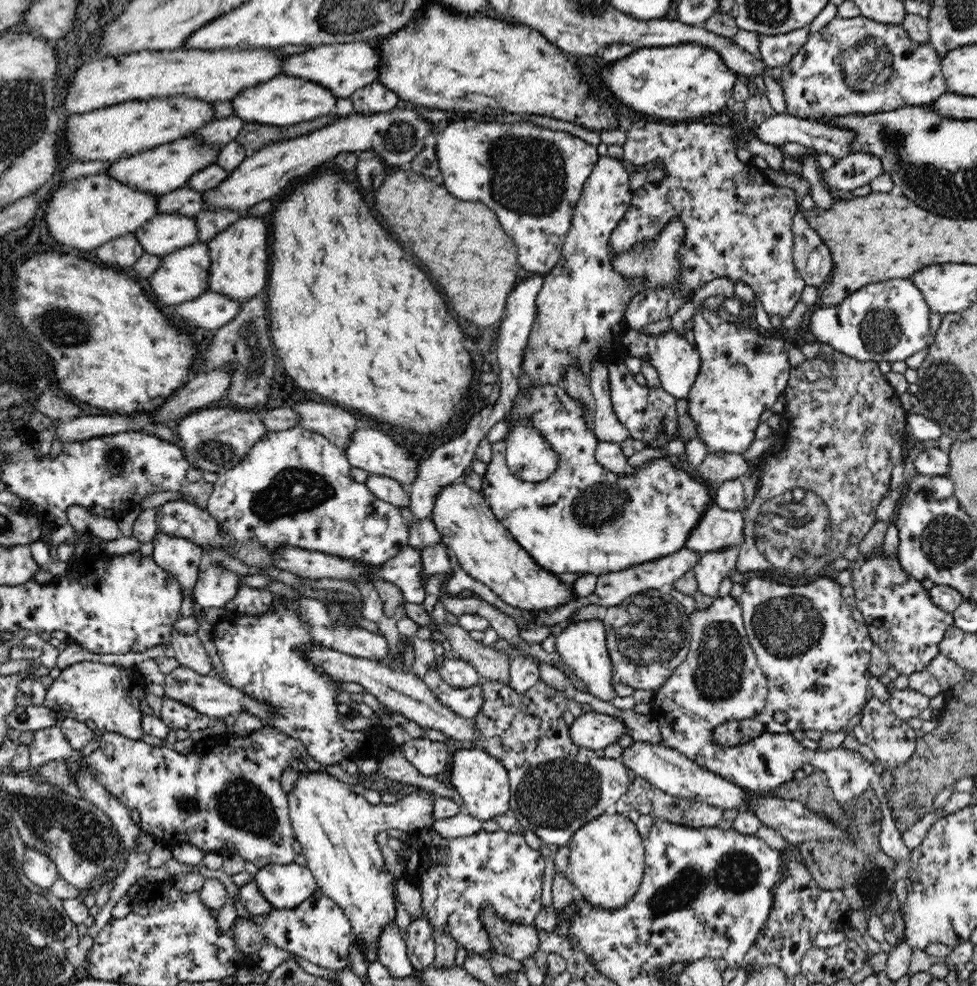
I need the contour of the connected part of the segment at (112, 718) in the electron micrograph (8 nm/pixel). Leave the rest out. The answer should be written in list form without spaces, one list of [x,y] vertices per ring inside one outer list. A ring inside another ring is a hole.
[[[76,662],[55,673],[55,681],[47,689],[43,706],[64,718],[81,722],[92,720],[100,734],[116,732],[130,740],[142,740],[145,733],[142,731],[140,702],[147,697],[146,686],[147,681],[138,666],[125,668],[102,662]]]

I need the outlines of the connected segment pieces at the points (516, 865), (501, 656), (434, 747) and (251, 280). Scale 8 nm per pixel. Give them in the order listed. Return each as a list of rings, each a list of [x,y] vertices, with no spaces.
[[[432,827],[409,832],[402,841],[401,859],[404,862],[402,879],[408,879],[420,888],[424,916],[431,924],[434,934],[447,932],[467,954],[477,954],[482,959],[493,958],[495,948],[490,943],[488,931],[480,919],[482,908],[487,906],[500,918],[522,926],[532,925],[542,909],[542,882],[548,877],[548,860],[539,850],[532,849],[521,834],[498,830],[480,830],[470,836],[446,839]]]
[[[447,621],[438,626],[438,631],[445,634],[451,648],[458,657],[469,662],[477,671],[479,677],[488,681],[500,681],[511,686],[510,657],[504,651],[496,651],[492,646],[486,646],[466,632],[460,625]]]
[[[419,737],[402,743],[400,751],[422,776],[437,777],[446,770],[448,748],[443,742]]]
[[[245,213],[237,222],[214,236],[208,243],[212,262],[209,269],[208,290],[226,295],[238,302],[260,296],[260,292],[264,292],[268,284],[268,274],[270,274],[268,248],[270,248],[271,234],[268,224],[264,218],[255,218]]]

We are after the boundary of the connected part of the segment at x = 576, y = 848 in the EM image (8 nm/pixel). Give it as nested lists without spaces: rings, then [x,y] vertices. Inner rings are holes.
[[[627,815],[598,816],[574,833],[568,845],[568,876],[588,903],[616,910],[631,901],[643,879],[645,848],[636,824]]]

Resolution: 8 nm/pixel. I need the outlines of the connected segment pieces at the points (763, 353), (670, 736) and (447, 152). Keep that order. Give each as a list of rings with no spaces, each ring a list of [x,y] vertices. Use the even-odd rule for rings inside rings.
[[[703,306],[692,319],[700,370],[686,399],[688,415],[696,424],[696,437],[706,444],[708,453],[743,453],[755,441],[754,431],[764,410],[770,409],[788,386],[788,349],[792,344],[777,336],[748,340],[740,324],[734,324],[723,312]]]
[[[732,595],[714,597],[710,606],[705,609],[695,610],[689,614],[689,617],[689,639],[691,641],[686,660],[675,668],[673,674],[668,677],[668,680],[665,681],[661,688],[655,690],[650,703],[650,716],[660,729],[661,745],[684,754],[684,756],[696,762],[700,767],[704,767],[704,769],[708,769],[708,771],[716,775],[728,777],[728,780],[739,787],[744,787],[758,794],[764,794],[774,790],[774,788],[778,788],[780,784],[794,780],[794,772],[796,770],[802,769],[803,764],[811,764],[816,769],[820,769],[827,774],[830,788],[834,793],[834,799],[840,803],[840,807],[849,816],[855,813],[854,802],[856,802],[856,798],[868,788],[874,790],[880,801],[881,810],[881,832],[878,835],[878,848],[882,849],[882,852],[886,853],[888,858],[892,858],[896,862],[895,869],[888,875],[888,883],[893,886],[899,878],[906,879],[910,870],[909,849],[903,843],[902,835],[898,831],[897,823],[893,818],[893,810],[888,805],[886,792],[884,787],[882,787],[882,777],[874,771],[873,764],[862,758],[859,752],[847,750],[844,747],[814,752],[814,750],[804,748],[801,742],[793,738],[791,733],[776,732],[762,732],[761,736],[750,740],[747,744],[737,745],[736,747],[720,747],[720,745],[716,745],[716,741],[712,737],[714,728],[718,728],[720,724],[726,724],[730,720],[749,723],[752,717],[764,711],[768,697],[768,680],[758,664],[754,649],[748,642],[743,623],[742,607]]]
[[[461,119],[444,123],[435,132],[438,169],[443,185],[460,200],[488,204],[502,220],[504,232],[512,238],[518,252],[521,272],[546,274],[558,264],[565,237],[572,226],[573,211],[588,176],[598,162],[598,151],[589,142],[567,132],[553,131],[533,122],[482,122]]]

